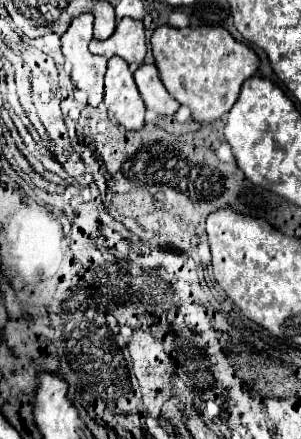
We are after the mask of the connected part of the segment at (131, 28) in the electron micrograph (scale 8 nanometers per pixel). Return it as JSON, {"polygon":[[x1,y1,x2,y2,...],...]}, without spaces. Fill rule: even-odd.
{"polygon":[[120,19,116,25,116,31,106,41,92,41,90,51,104,55,104,57,122,57,128,63,142,63,146,55,146,37,144,37,144,25,142,21,134,19]]}

